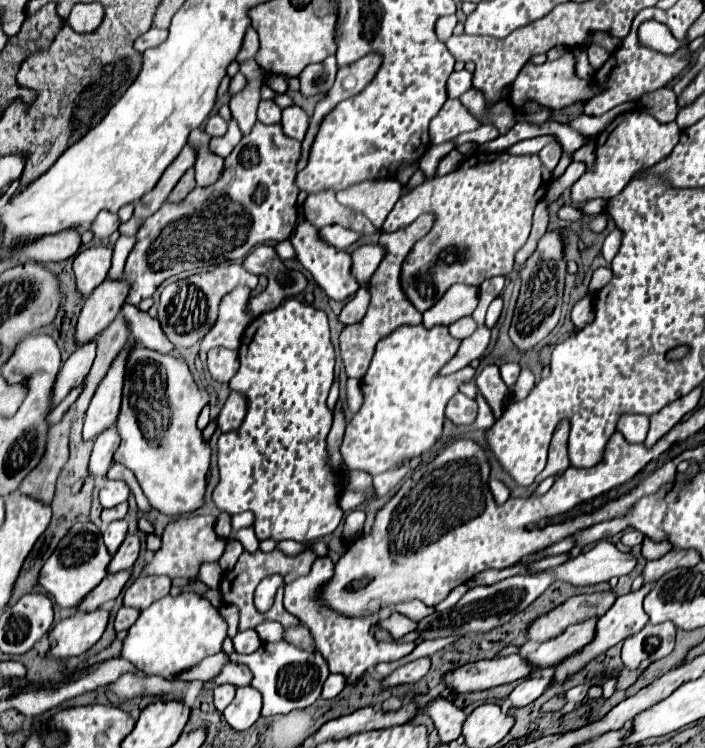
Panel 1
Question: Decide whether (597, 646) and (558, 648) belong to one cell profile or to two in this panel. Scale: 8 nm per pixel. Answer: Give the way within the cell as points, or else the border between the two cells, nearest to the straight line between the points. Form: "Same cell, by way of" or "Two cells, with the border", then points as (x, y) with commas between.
Two cells, with the border (554, 667), (594, 640), (599, 619)

